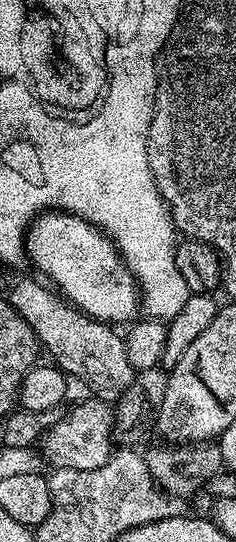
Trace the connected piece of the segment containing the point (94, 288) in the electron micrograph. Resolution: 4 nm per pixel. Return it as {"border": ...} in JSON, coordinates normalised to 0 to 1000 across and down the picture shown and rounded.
{"border":[[[242,387],[148,399],[110,424],[102,465],[119,480],[182,502],[174,507],[360,583],[504,601],[589,581],[585,518],[551,504],[551,493],[517,478],[483,445],[428,421],[377,413],[356,402]]]}

